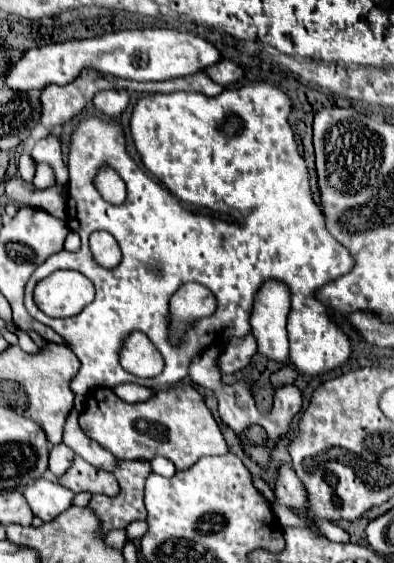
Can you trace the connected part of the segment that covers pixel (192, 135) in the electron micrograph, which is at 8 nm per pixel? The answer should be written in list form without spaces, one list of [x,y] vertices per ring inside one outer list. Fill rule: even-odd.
[[[253,80],[245,86],[225,88],[219,96],[205,96],[201,92],[171,92],[171,94],[145,94],[137,100],[129,130],[131,140],[135,144],[137,154],[127,154],[125,134],[119,126],[109,126],[99,118],[81,118],[75,134],[71,136],[69,146],[69,198],[67,198],[67,224],[81,236],[81,250],[67,252],[61,250],[55,256],[47,258],[43,266],[39,266],[25,286],[25,306],[33,318],[51,326],[65,342],[69,342],[71,350],[81,360],[81,370],[71,378],[71,392],[75,396],[85,396],[89,390],[97,386],[115,388],[125,382],[143,384],[149,388],[165,388],[171,386],[189,374],[189,364],[195,354],[203,348],[219,346],[225,348],[231,338],[243,338],[251,332],[251,308],[255,304],[255,296],[259,288],[267,280],[279,280],[289,288],[291,294],[291,310],[287,320],[291,362],[309,376],[319,376],[343,366],[353,354],[353,342],[343,332],[343,328],[329,316],[327,304],[321,304],[317,298],[319,288],[341,278],[343,274],[353,270],[353,256],[339,244],[325,226],[323,212],[319,204],[313,200],[309,170],[299,154],[297,136],[289,126],[289,114],[293,110],[291,98],[277,86],[267,80]],[[227,114],[237,114],[245,122],[243,134],[235,138],[227,138],[217,128]],[[109,164],[119,172],[119,176],[127,184],[127,200],[121,206],[113,206],[101,198],[101,194],[93,186],[93,178],[97,170]],[[95,230],[111,232],[123,252],[123,260],[119,266],[107,270],[99,266],[89,250],[89,234]],[[59,268],[71,268],[83,272],[95,284],[95,300],[83,308],[77,316],[71,318],[51,318],[41,312],[33,302],[33,290],[39,280],[49,276]],[[187,282],[199,282],[207,286],[217,298],[217,310],[209,318],[201,318],[187,334],[183,346],[173,346],[167,340],[167,314],[169,314],[169,298],[173,292]],[[141,330],[149,336],[149,340],[157,346],[165,360],[165,368],[159,376],[139,378],[127,374],[119,364],[119,352],[123,348],[125,338],[133,332]]]

